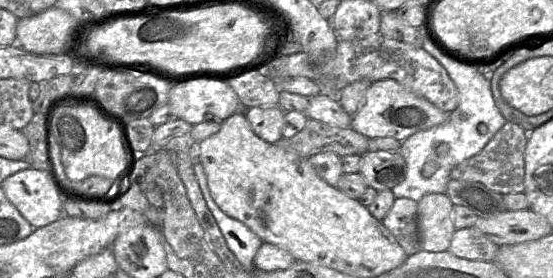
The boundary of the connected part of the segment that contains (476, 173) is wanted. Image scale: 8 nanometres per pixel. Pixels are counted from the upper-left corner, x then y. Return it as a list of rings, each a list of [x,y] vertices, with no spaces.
[[[507,122],[481,152],[454,167],[450,179],[479,182],[502,195],[524,193],[525,149],[528,137],[529,134],[520,126]]]

